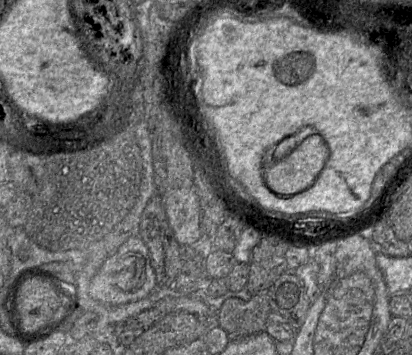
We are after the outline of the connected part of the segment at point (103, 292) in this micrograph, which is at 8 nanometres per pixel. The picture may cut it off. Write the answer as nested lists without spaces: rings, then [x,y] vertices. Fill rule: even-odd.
[[[139,235],[129,237],[118,250],[105,260],[89,285],[92,299],[109,305],[135,302],[157,291],[155,271],[148,247]]]

